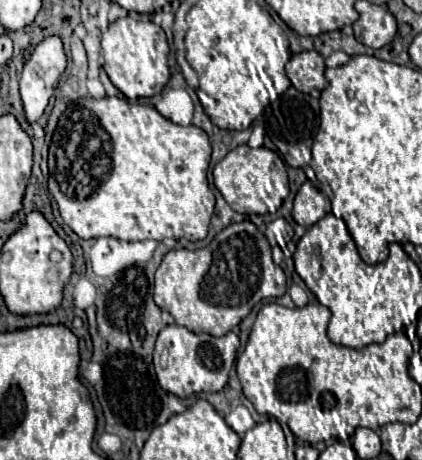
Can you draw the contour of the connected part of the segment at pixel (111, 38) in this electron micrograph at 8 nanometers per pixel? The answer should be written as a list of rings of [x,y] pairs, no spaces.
[[[136,16],[118,18],[116,22],[110,24],[106,34],[102,36],[104,70],[110,76],[112,84],[128,100],[148,98],[162,92],[164,84],[170,78],[168,54],[170,54],[170,46],[168,46],[164,30],[150,20],[140,20]]]

